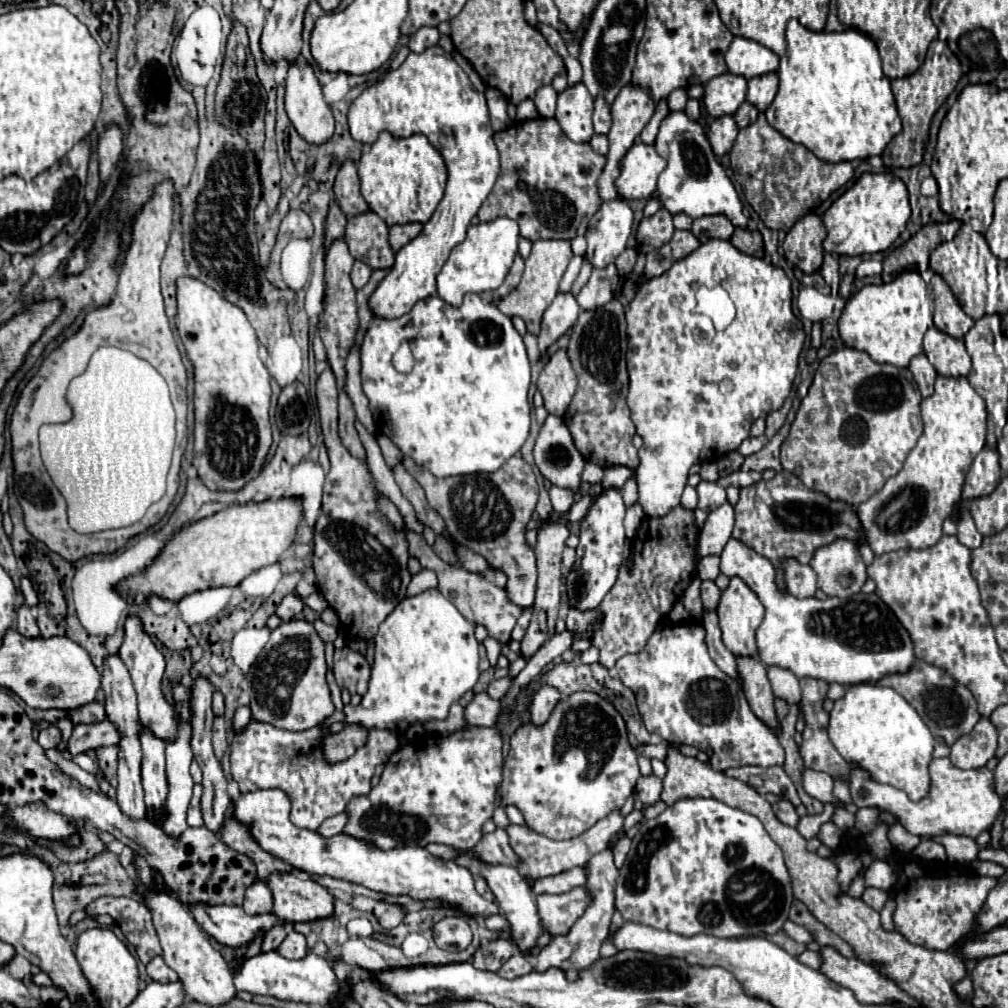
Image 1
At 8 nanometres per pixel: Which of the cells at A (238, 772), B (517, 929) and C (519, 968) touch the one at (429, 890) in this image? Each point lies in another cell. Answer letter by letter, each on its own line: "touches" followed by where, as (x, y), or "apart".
A: touches (290, 804)
B: touches (463, 867)
C: apart

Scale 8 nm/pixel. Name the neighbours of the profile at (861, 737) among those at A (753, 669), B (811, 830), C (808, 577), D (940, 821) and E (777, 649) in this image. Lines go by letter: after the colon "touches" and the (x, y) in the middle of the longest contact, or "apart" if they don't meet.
A: apart
B: apart
C: apart
D: touches (893, 785)
E: touches (861, 682)

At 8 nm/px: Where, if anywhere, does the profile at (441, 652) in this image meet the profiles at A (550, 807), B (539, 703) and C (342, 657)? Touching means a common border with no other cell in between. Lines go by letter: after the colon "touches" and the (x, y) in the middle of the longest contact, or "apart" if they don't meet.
A: apart
B: apart
C: touches (367, 682)

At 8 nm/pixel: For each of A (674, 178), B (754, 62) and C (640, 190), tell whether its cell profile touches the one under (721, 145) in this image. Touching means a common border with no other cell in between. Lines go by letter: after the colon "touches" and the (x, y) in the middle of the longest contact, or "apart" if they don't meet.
A: touches (709, 143)
B: apart
C: apart

